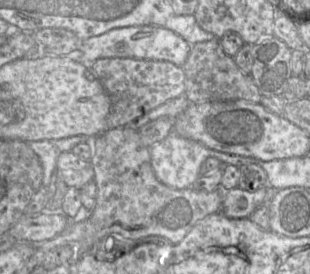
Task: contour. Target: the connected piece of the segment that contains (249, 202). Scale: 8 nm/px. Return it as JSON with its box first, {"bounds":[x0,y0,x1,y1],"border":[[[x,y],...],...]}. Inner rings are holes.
{"bounds":[220,187,266,219],"border":[[[239,187],[224,191],[220,213],[231,219],[246,219],[265,202],[266,187],[247,191]]]}

